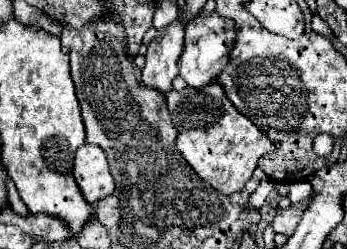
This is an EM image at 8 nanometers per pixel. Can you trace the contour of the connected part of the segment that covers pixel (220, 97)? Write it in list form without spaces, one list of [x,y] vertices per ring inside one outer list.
[[[210,83],[202,89],[186,87],[184,91],[170,91],[166,99],[172,121],[180,127],[176,149],[182,157],[216,191],[222,191],[224,195],[242,191],[246,181],[252,177],[258,159],[270,153],[274,143],[270,143],[264,131],[260,131],[230,103],[218,83]]]

